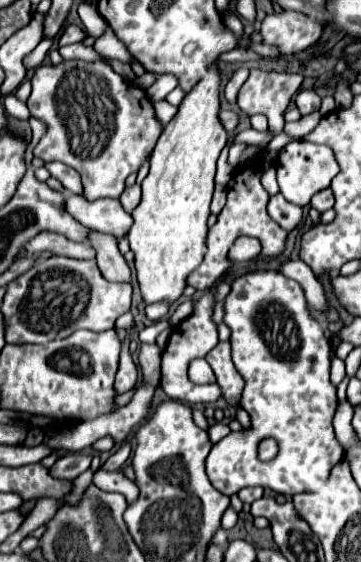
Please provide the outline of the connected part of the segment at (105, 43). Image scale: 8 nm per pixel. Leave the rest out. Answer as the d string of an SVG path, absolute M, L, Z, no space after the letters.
M105 27L103 35L95 39L95 45L93 45L93 47L95 47L97 53L101 53L101 55L105 55L105 57L119 59L119 61L123 61L123 63L133 63L133 61L135 61L135 57L131 57L131 53L127 51L127 47L115 37L115 33L113 33L109 27Z

